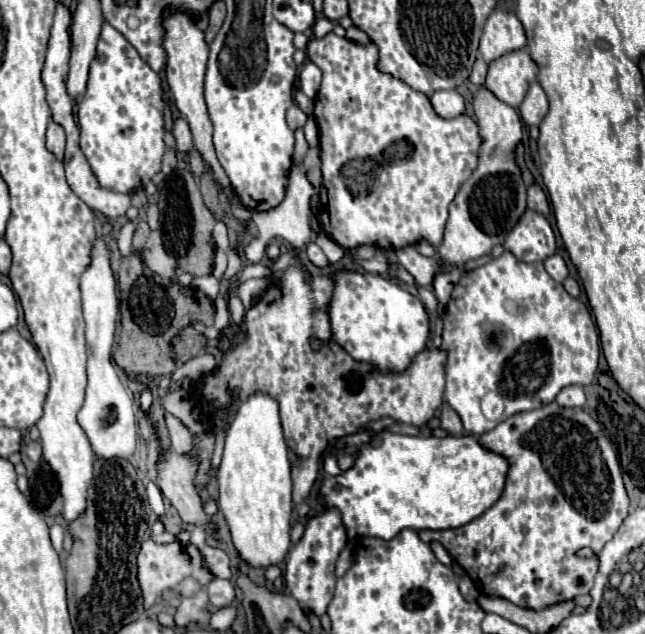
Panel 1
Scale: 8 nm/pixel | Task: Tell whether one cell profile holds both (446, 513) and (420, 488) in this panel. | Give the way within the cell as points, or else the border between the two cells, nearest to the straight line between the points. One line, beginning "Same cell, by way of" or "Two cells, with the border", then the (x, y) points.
Same cell, by way of (436, 500)

